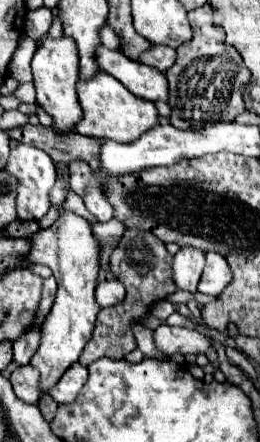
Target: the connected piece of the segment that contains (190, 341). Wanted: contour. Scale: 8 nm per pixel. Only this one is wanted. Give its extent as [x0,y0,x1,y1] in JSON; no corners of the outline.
[153,325,217,361]

